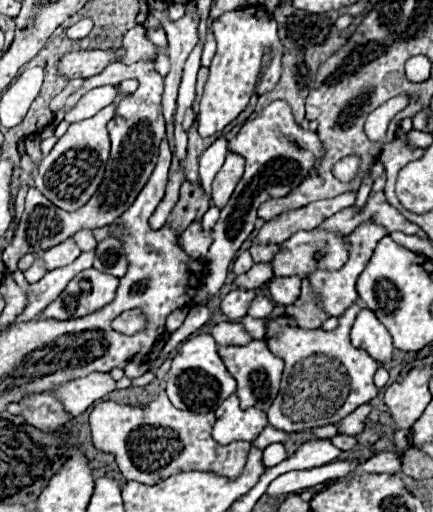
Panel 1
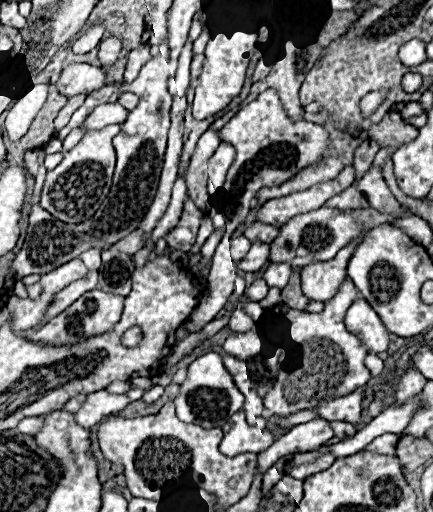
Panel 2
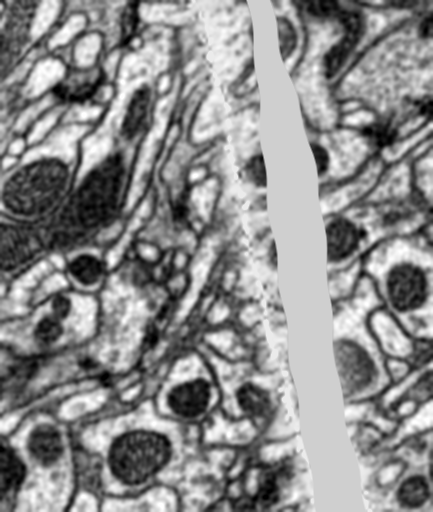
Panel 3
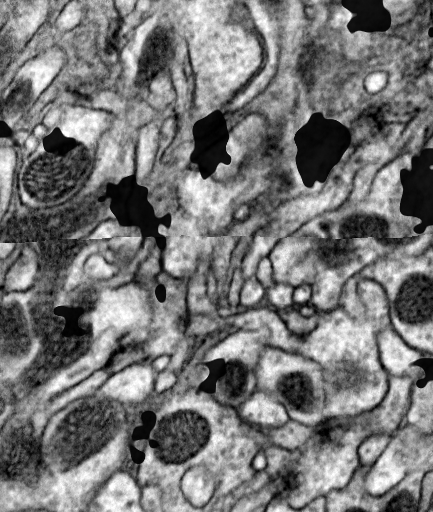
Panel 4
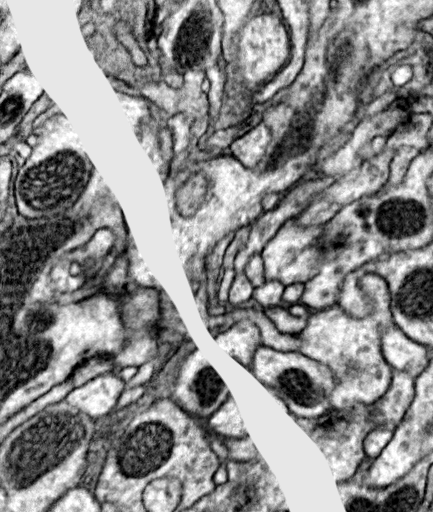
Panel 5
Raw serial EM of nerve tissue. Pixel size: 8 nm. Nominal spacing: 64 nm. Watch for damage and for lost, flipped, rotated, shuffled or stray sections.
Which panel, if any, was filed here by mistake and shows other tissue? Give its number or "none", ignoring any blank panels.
none

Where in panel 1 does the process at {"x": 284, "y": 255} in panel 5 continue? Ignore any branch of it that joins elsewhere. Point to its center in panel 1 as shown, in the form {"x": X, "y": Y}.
{"x": 259, "y": 273}

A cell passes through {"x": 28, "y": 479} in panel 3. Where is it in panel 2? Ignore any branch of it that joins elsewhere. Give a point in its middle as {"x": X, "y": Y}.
{"x": 74, "y": 505}

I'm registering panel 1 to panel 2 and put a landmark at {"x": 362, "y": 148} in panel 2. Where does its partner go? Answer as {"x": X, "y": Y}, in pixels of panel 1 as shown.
{"x": 368, "y": 164}

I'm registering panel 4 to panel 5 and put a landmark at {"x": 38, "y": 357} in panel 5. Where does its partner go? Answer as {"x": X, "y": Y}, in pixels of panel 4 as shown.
{"x": 79, "y": 342}

